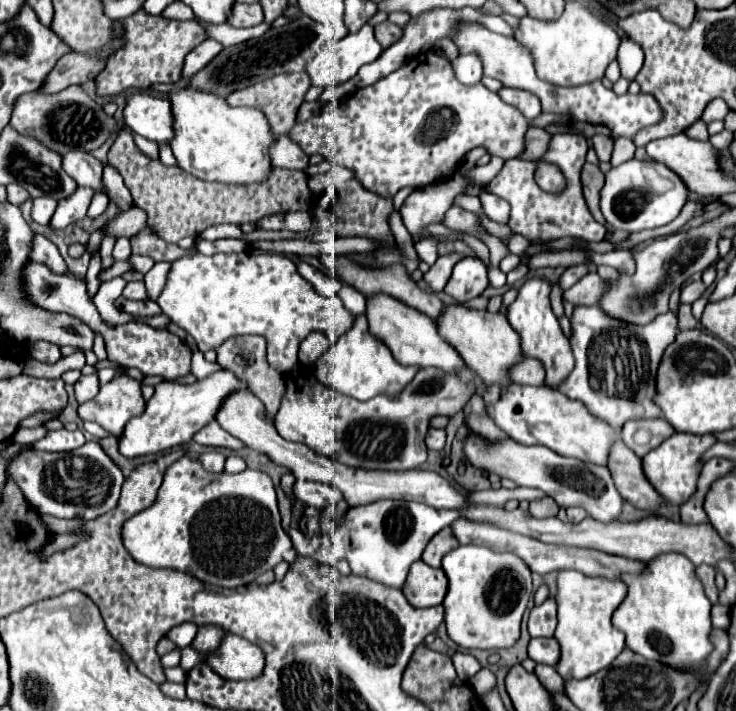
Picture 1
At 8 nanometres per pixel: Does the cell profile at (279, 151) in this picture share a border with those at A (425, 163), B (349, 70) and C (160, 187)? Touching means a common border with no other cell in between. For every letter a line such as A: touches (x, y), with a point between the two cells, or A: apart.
A: touches (297, 144)
B: apart
C: touches (288, 168)

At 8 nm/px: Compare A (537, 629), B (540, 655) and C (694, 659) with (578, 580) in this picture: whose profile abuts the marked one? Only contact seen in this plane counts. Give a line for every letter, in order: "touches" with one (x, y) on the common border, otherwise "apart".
A: touches (557, 615)
B: touches (559, 650)
C: touches (616, 608)

